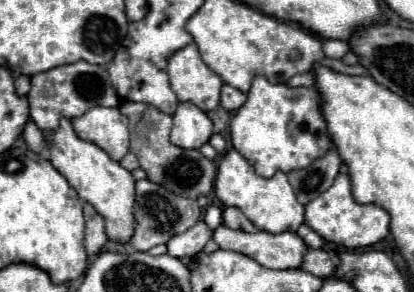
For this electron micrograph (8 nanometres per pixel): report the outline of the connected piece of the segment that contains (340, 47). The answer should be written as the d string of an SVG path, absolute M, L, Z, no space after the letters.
M324 40L322 50L328 58L344 58L344 54L350 52L350 44L342 40Z

